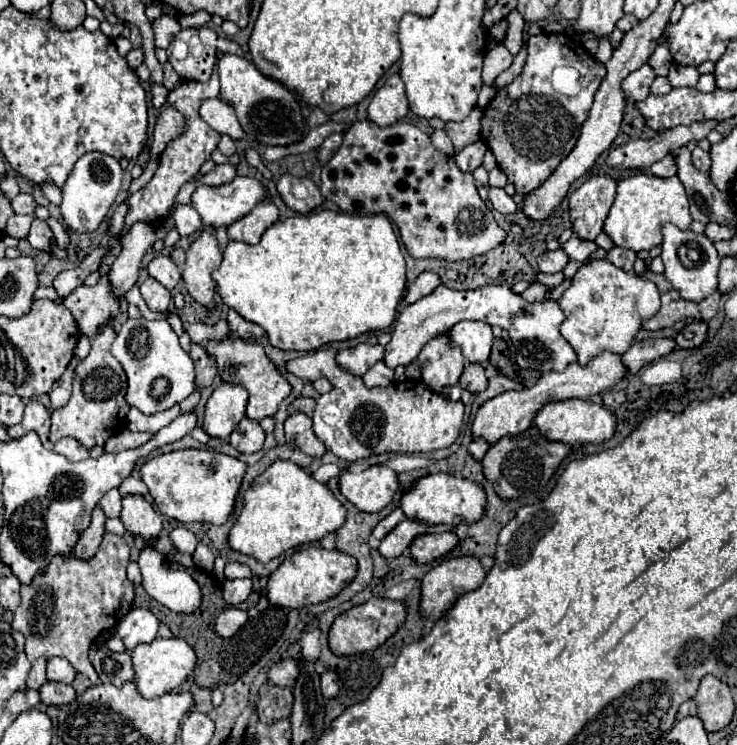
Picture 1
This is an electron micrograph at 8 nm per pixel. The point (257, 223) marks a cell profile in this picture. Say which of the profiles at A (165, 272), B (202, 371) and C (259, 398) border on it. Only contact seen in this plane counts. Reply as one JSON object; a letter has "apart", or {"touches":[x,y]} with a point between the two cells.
{"A":"apart","B":"apart","C":"apart"}

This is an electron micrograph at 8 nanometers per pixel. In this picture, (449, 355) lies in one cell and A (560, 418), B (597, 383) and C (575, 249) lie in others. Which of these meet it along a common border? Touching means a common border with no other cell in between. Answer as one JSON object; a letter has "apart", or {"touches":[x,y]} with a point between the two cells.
{"A":"apart","B":"apart","C":"apart"}

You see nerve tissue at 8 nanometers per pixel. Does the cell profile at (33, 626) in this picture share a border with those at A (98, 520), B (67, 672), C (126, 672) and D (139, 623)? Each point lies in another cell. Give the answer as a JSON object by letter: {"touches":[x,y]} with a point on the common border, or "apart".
{"A":{"touches":[94,554]},"B":{"touches":[63,658]},"C":{"touches":[93,666]},"D":{"touches":[122,618]}}

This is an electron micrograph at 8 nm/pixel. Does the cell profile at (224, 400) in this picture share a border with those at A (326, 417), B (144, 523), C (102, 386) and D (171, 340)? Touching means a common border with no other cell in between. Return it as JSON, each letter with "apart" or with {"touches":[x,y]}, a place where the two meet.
{"A":"apart","B":"apart","C":"apart","D":"apart"}

